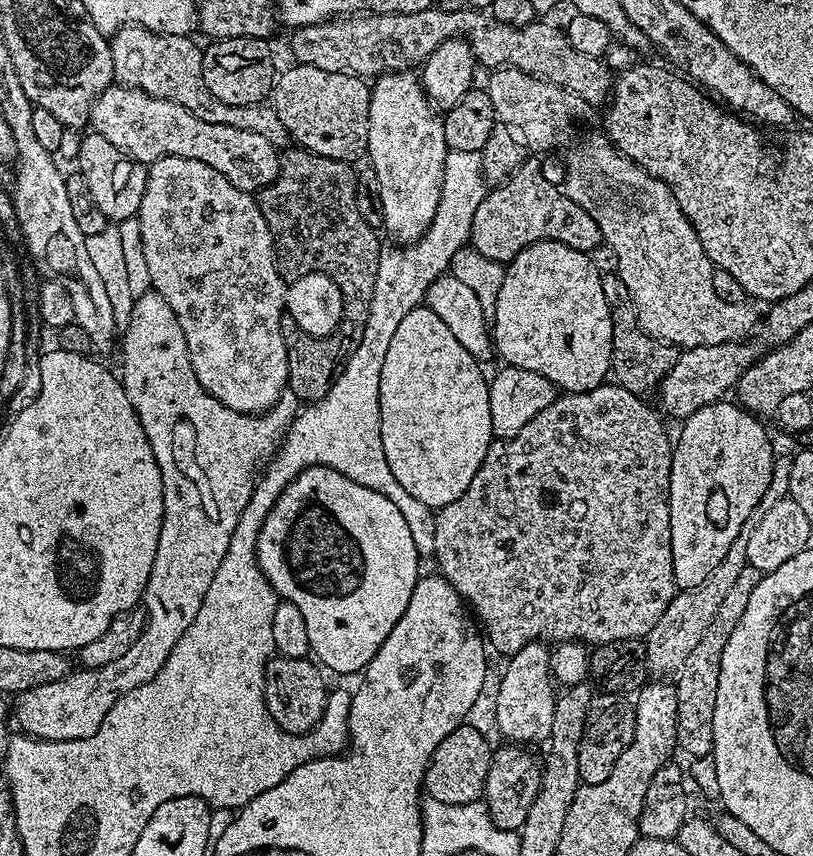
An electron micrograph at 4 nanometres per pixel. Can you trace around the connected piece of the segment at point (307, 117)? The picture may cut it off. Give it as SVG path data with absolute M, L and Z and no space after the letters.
M305 64L291 67L279 73L272 91L272 105L289 137L299 147L322 157L351 164L362 160L368 151L369 83L355 73L326 71Z

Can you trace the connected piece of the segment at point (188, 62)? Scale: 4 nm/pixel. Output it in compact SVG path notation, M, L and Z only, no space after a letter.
M129 26L121 28L111 37L112 54L110 57L110 72L117 76L119 83L126 88L137 88L153 96L155 100L169 100L178 106L190 110L207 110L212 105L210 90L206 90L206 78L202 78L201 45L192 41L191 35L164 36L161 32L151 32L145 28Z

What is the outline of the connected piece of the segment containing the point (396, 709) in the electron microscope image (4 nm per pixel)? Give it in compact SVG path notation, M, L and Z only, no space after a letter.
M428 574L421 575L414 586L414 594L410 594L410 603L408 603L406 610L402 613L402 618L398 618L398 626L394 626L394 630L390 630L390 634L386 638L386 642L382 642L378 654L374 654L374 658L369 662L367 668L364 669L362 673L364 681L357 686L356 693L352 696L352 701L346 704L347 731L349 728L352 732L360 732L361 754L359 753L359 755L361 757L400 756L398 771L409 782L423 781L427 764L431 762L431 755L434 754L434 750L438 749L438 744L455 728L463 725L469 719L467 718L468 711L480 700L480 691L483 690L484 679L488 676L488 660L484 657L484 648L486 649L485 637L482 635L477 621L470 615L463 598L458 594L458 590L454 590L454 586L450 586L450 582L439 574L433 574L433 576L428 576Z

